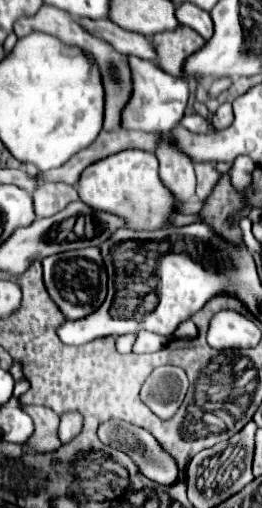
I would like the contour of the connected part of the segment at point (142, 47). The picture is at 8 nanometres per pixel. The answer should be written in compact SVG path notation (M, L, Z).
M80 19L80 21L84 27L90 27L90 31L94 31L94 35L98 35L100 39L106 39L110 45L114 45L116 51L122 51L128 57L134 55L134 57L148 59L148 61L156 59L156 49L148 37L134 33L134 31L126 31L126 29L118 27L116 23L110 23L110 19L102 19L102 21Z

